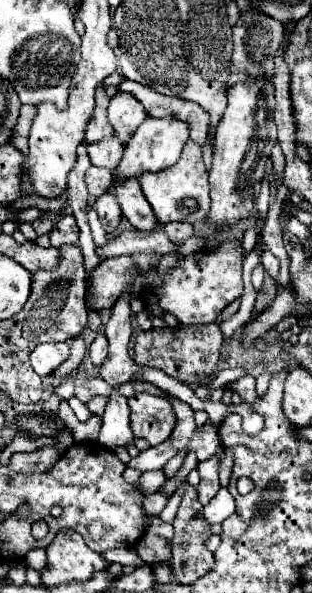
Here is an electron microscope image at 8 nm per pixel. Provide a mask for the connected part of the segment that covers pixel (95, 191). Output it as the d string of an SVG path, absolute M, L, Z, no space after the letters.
M90 167L86 171L86 187L92 199L104 195L112 185L112 171L106 169L98 169L98 167Z

